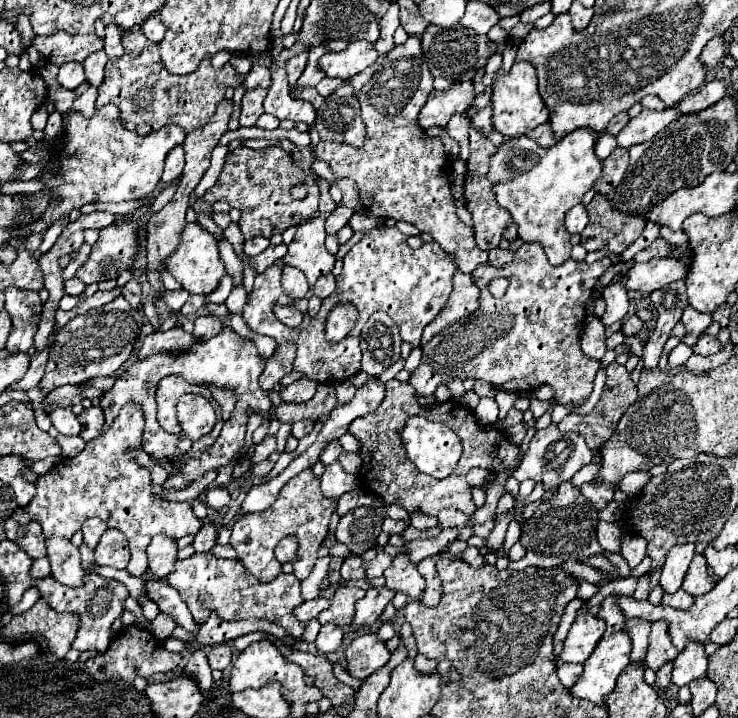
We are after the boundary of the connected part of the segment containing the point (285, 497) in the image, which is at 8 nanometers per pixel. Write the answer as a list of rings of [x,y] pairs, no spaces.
[[[304,470],[302,474],[294,476],[284,484],[278,500],[270,508],[254,514],[242,514],[236,520],[230,536],[230,546],[236,550],[236,558],[244,564],[246,572],[250,572],[260,582],[272,582],[282,572],[280,562],[274,558],[274,546],[284,536],[296,534],[300,546],[294,558],[294,576],[298,580],[304,580],[310,576],[318,560],[316,552],[328,534],[328,522],[334,510],[336,510],[336,502],[330,502],[328,498],[322,496],[320,480],[314,476],[312,470]]]

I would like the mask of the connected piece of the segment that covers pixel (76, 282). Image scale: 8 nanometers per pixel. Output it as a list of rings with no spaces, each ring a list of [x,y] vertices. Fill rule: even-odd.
[[[73,277],[65,282],[66,294],[79,296],[85,291],[86,285],[77,277]]]

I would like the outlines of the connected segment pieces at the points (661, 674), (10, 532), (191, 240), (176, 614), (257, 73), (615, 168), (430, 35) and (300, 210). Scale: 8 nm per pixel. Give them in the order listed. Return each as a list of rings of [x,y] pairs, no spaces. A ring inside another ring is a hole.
[[[666,662],[658,672],[656,672],[656,684],[664,690],[670,684],[670,674],[672,674],[672,662]]]
[[[22,508],[14,510],[14,514],[6,520],[6,526],[4,526],[4,528],[6,528],[6,538],[16,540],[18,546],[20,546],[32,560],[36,560],[36,558],[44,558],[44,556],[46,556],[46,538],[44,538],[44,534],[42,534],[42,528],[40,528],[38,522],[34,522],[34,520],[20,522],[20,516],[26,516],[26,514],[22,514]]]
[[[192,222],[186,224],[182,234],[180,234],[180,242],[178,248],[164,260],[166,270],[182,284],[184,290],[188,290],[190,294],[210,294],[216,284],[220,282],[220,278],[224,276],[224,262],[218,256],[218,248],[216,248],[216,238],[204,230],[200,224]]]
[[[148,580],[144,586],[146,586],[148,598],[158,604],[160,612],[174,618],[176,626],[182,626],[188,632],[198,632],[198,624],[194,622],[190,610],[184,606],[180,594],[166,584],[166,580],[160,580],[160,582]]]
[[[252,66],[252,70],[250,70],[244,84],[246,84],[246,90],[250,90],[250,88],[256,88],[256,86],[268,88],[268,82],[270,82],[268,68],[266,66]]]
[[[616,148],[616,150],[604,160],[604,170],[602,170],[602,176],[598,178],[598,182],[594,184],[594,190],[600,192],[600,194],[612,192],[612,190],[620,184],[626,168],[628,168],[628,150]]]
[[[460,24],[448,30],[440,26],[428,26],[422,34],[422,50],[434,78],[448,78],[452,82],[458,82],[458,80],[470,80],[478,70],[482,70],[488,58],[496,52],[496,44],[490,42],[486,36],[474,34],[472,30]]]
[[[246,146],[236,148],[234,152],[226,154],[226,164],[216,180],[216,184],[206,190],[204,200],[208,204],[214,202],[228,202],[232,208],[240,210],[240,230],[244,238],[264,236],[272,238],[274,234],[282,234],[290,226],[298,226],[308,218],[314,218],[318,212],[318,184],[312,172],[300,170],[280,146],[270,146],[262,150],[252,150]],[[296,182],[308,184],[308,194],[302,200],[292,200],[288,190]]]

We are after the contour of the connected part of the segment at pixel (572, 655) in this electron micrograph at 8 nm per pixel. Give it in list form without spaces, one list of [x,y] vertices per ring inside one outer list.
[[[592,614],[578,616],[564,640],[564,650],[560,654],[560,660],[582,664],[592,654],[598,638],[602,638],[604,628],[606,628],[604,622]]]

